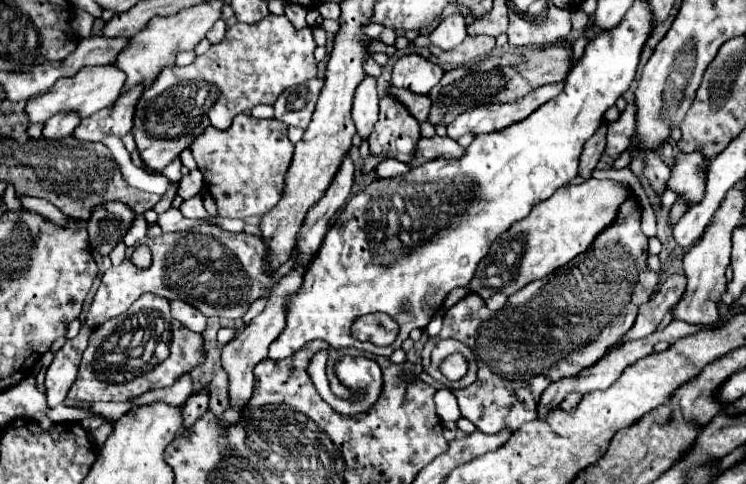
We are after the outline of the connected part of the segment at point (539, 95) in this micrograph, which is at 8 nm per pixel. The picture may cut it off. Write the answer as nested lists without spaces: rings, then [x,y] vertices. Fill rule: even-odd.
[[[551,83],[535,89],[533,93],[525,95],[525,99],[519,99],[517,103],[497,103],[497,105],[475,107],[473,111],[467,111],[465,115],[459,115],[453,123],[449,123],[447,137],[459,139],[465,133],[485,135],[485,133],[505,129],[525,119],[527,115],[531,115],[539,105],[557,97],[561,93],[561,87],[563,83]]]

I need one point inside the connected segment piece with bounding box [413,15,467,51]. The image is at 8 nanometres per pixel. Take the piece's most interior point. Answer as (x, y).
(451, 32)

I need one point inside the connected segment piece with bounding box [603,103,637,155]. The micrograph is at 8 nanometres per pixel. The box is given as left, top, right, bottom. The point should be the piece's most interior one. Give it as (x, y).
(618, 133)

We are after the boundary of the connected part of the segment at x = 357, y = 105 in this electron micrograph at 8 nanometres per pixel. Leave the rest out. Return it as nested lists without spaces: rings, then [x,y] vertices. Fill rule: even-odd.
[[[365,77],[361,87],[357,87],[357,95],[353,101],[353,121],[357,127],[359,137],[365,141],[375,123],[377,123],[377,115],[379,115],[379,105],[377,105],[377,89],[375,89],[375,79],[373,77]]]

